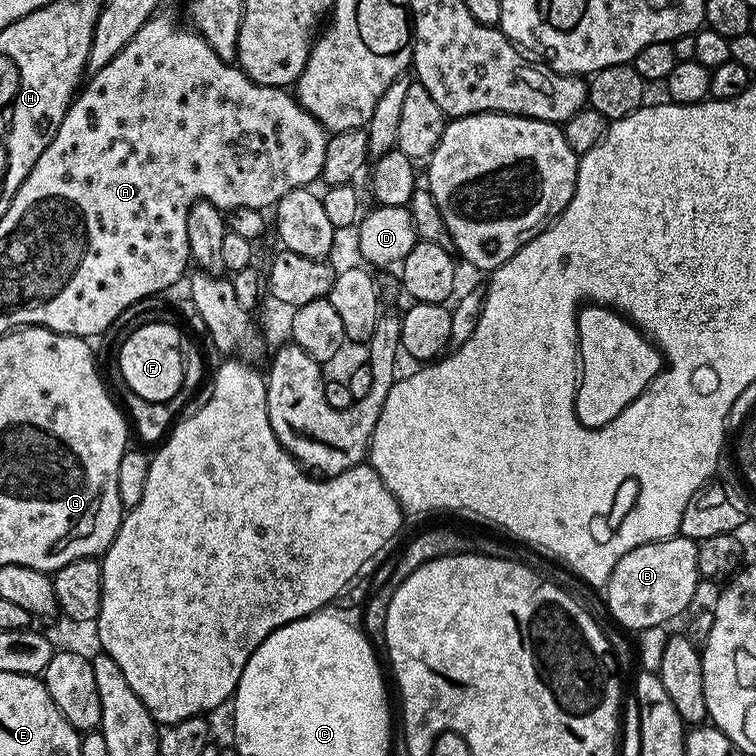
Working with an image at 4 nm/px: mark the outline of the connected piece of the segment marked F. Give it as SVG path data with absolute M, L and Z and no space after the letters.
M154 322L150 326L138 326L122 342L122 350L118 354L118 376L134 394L142 398L150 398L150 402L166 402L178 394L184 381L184 344L180 340L180 332L175 328L175 323Z

